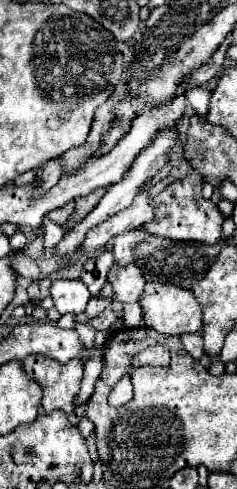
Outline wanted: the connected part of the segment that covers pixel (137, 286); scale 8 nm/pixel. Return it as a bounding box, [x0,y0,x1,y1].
[109,263,146,303]

